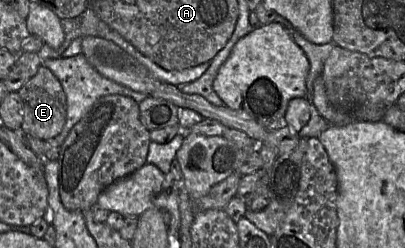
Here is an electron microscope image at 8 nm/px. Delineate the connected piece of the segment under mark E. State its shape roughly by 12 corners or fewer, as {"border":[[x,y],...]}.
{"border":[[44,65],[17,92],[25,136],[62,131],[66,96]]}

